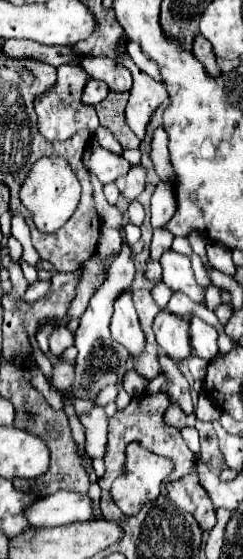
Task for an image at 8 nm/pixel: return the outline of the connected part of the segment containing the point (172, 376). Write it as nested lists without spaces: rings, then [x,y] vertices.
[[[159,351],[157,361],[159,361],[161,369],[163,369],[163,375],[167,377],[167,391],[165,393],[167,393],[169,401],[177,403],[183,409],[185,415],[191,415],[193,413],[193,403],[191,403],[187,379],[181,375],[179,367],[163,351]]]

